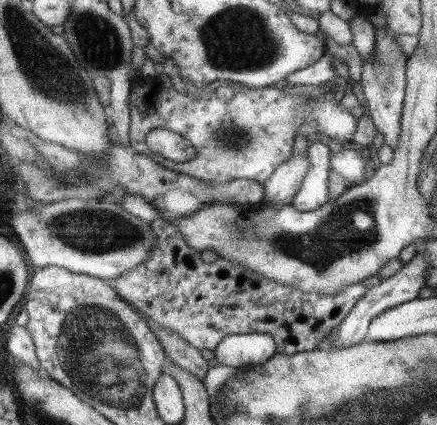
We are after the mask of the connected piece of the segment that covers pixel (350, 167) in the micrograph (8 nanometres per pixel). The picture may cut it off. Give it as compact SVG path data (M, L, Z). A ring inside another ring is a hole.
M347 148L330 155L330 167L343 179L347 179L351 186L361 185L367 173L367 158L359 150Z

